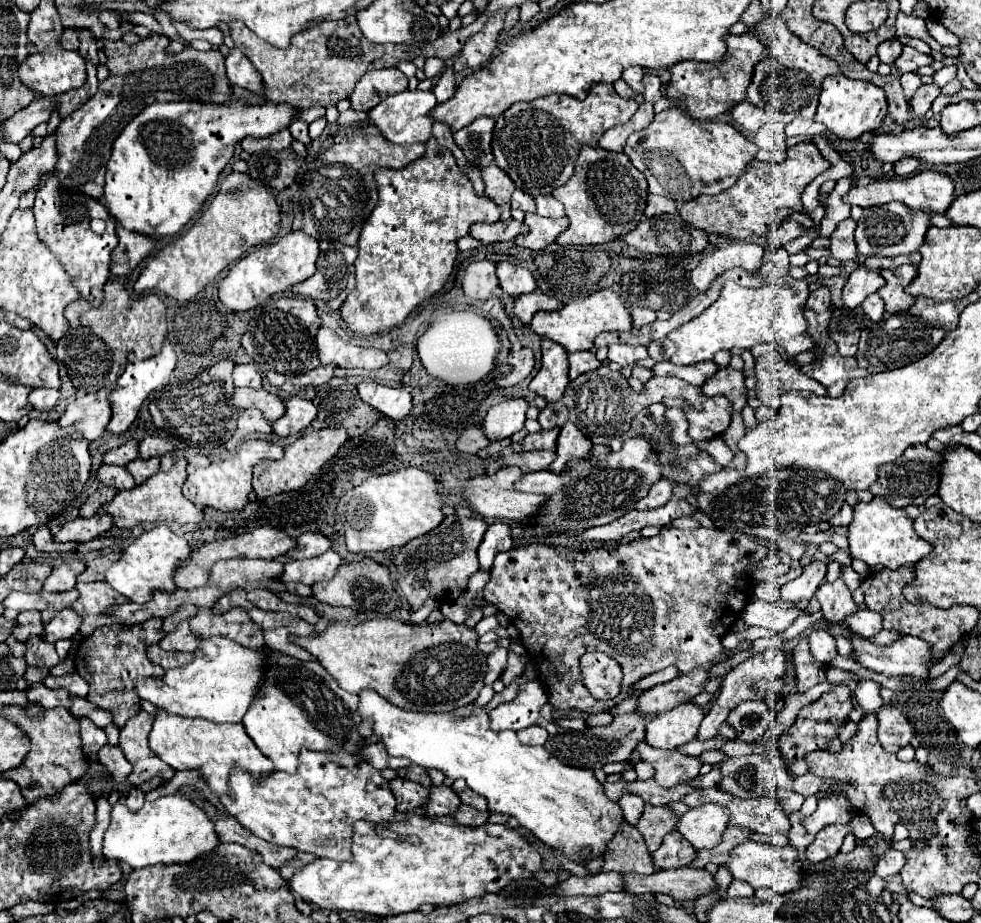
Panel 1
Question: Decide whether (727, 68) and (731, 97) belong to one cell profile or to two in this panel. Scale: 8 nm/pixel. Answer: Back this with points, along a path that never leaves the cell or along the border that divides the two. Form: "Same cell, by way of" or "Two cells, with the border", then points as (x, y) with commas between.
Same cell, by way of (732, 81)

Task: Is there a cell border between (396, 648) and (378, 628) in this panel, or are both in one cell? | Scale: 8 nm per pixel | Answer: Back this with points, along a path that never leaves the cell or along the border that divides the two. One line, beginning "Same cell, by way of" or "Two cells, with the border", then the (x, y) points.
Same cell, by way of (384, 644)

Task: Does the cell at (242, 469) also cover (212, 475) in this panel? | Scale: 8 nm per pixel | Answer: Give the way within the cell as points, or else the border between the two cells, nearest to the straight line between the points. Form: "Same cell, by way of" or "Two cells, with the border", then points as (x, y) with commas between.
Same cell, by way of (227, 471)

